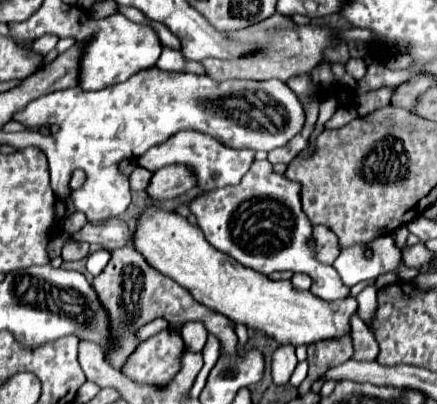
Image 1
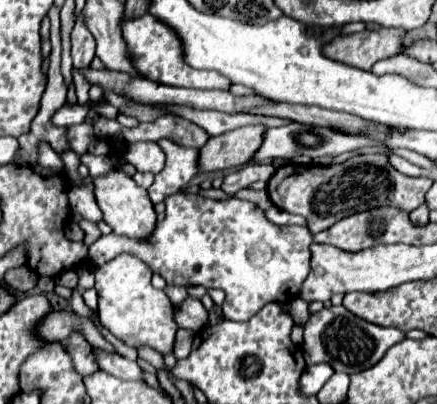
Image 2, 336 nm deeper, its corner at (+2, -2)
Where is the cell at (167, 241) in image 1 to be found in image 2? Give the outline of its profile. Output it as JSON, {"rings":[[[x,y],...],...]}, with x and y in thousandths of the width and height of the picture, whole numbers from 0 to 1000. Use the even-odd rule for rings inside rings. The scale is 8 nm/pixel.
{"rings":[[[263,416],[236,436],[213,441],[213,480],[236,525],[236,545],[259,564],[263,579],[286,579],[300,589],[327,589],[327,584],[346,579],[346,569],[359,550],[359,530],[336,485],[336,470],[318,465],[309,455],[309,446],[300,436],[291,436],[281,421]]]}

